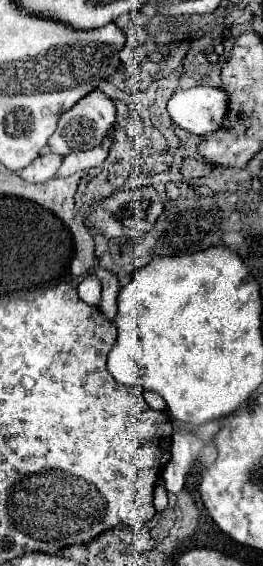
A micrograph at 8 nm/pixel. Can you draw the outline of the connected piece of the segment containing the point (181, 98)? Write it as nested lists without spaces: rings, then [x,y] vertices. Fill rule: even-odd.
[[[210,86],[176,90],[166,110],[176,126],[206,136],[224,126],[228,116],[228,94],[222,88]]]

